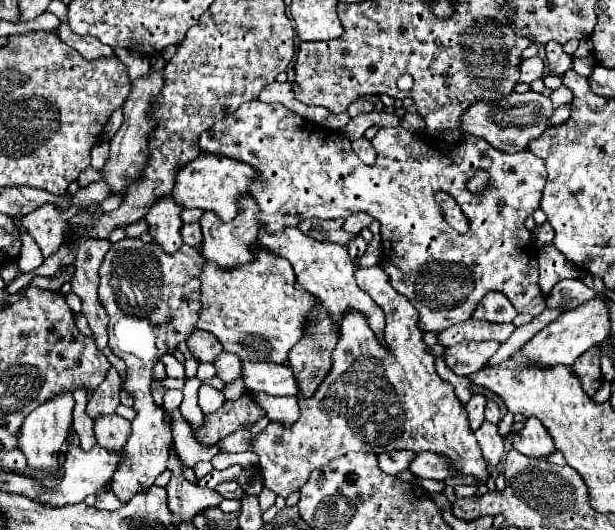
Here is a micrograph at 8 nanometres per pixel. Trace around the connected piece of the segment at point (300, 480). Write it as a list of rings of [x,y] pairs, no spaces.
[[[358,264],[356,282],[386,314],[384,344],[376,338],[376,334],[372,334],[368,318],[356,314],[354,310],[348,310],[348,314],[344,314],[340,322],[340,338],[336,350],[332,352],[332,370],[312,398],[298,398],[300,418],[292,426],[270,422],[264,430],[250,438],[250,450],[260,458],[258,472],[260,476],[264,474],[264,486],[278,496],[288,498],[290,494],[298,492],[306,484],[308,476],[320,466],[324,466],[326,460],[334,460],[350,450],[380,454],[390,448],[406,448],[412,452],[430,450],[446,454],[460,474],[474,474],[478,482],[484,482],[488,478],[488,468],[482,458],[482,452],[478,450],[474,432],[468,424],[466,410],[456,398],[454,388],[438,376],[434,364],[436,356],[428,350],[422,338],[424,332],[420,330],[420,326],[416,326],[418,314],[414,306],[408,304],[408,298],[392,290],[392,284],[388,284],[388,274],[384,274],[384,268],[380,264],[372,268],[364,268]]]

